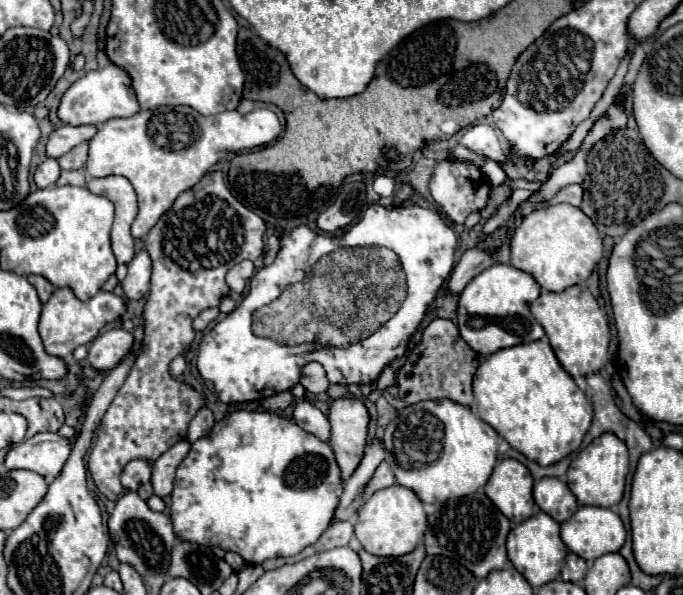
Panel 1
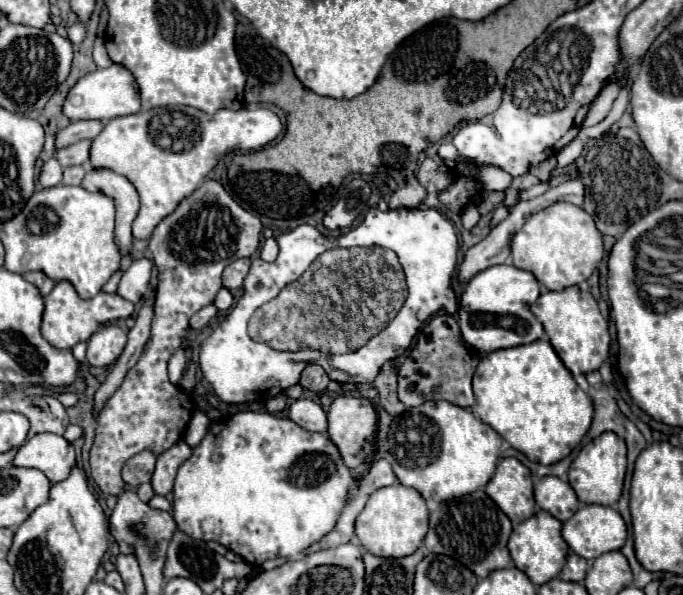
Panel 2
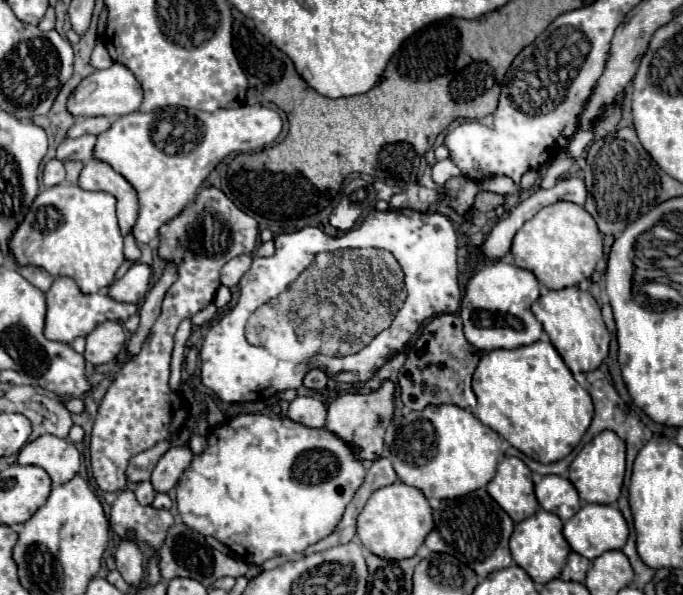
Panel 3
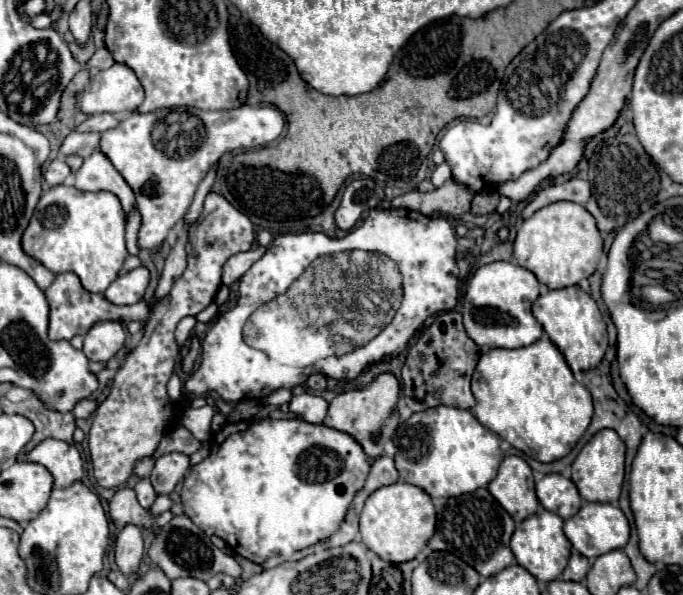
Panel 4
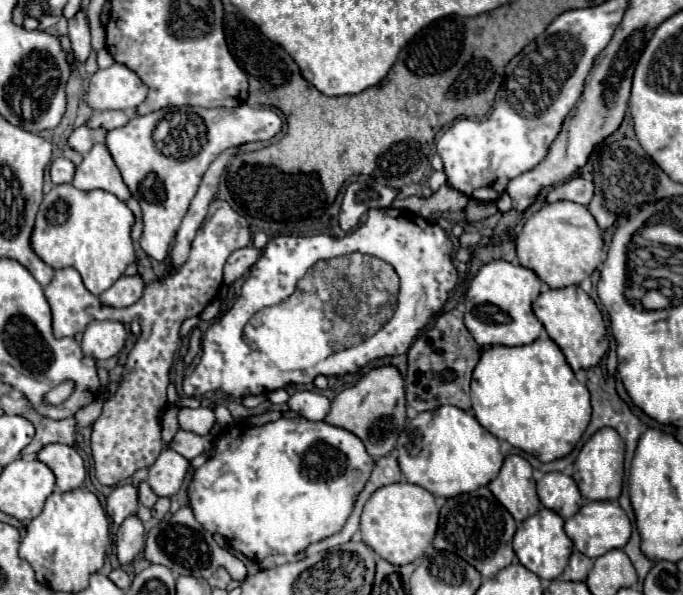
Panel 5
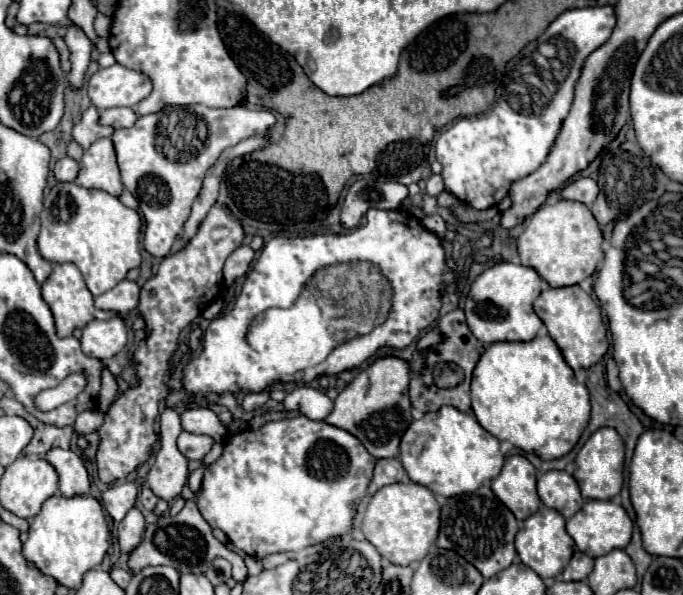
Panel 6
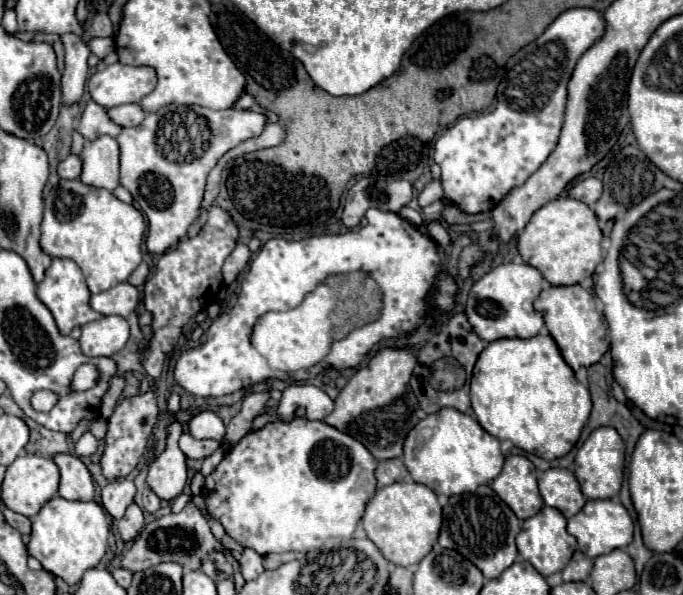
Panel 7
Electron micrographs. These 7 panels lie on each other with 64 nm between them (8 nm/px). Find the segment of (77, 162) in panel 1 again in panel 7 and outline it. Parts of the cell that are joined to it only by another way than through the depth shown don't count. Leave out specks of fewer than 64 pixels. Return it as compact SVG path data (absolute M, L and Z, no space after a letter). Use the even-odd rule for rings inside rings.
M88 102L80 122L78 122L78 128L76 128L86 140L96 140L98 136L102 134L108 134L108 136L116 136L120 132L120 126L116 126L114 122L108 122L108 116L106 116L106 108L98 106L96 102Z

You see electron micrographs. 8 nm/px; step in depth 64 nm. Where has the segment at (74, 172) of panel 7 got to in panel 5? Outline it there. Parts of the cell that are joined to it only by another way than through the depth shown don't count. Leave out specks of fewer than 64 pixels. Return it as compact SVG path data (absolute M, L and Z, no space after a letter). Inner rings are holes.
M56 158L52 164L50 164L50 180L52 184L66 184L66 182L72 182L74 178L74 164L66 158Z

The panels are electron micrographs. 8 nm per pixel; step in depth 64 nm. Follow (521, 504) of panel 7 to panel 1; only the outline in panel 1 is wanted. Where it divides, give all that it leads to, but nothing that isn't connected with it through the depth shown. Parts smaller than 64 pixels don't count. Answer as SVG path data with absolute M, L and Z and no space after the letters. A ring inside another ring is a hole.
M506 458L496 464L490 480L484 486L484 492L512 522L512 526L516 526L536 512L532 484L534 478L530 470L518 460Z

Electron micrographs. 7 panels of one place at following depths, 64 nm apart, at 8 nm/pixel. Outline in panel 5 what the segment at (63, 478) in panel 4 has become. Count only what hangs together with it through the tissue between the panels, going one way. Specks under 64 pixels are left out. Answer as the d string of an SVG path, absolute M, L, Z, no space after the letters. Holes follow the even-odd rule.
M46 444L36 458L44 462L56 476L56 488L62 492L84 486L86 468L74 446L66 444Z

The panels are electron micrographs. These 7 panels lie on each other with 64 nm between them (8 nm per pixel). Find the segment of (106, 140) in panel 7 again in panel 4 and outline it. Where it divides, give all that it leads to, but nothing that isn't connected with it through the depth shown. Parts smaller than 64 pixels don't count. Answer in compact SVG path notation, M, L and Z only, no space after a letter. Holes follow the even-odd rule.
M94 150L84 160L82 168L74 176L74 186L78 190L90 190L90 192L96 192L96 190L112 192L114 196L118 196L126 218L130 216L132 208L136 206L132 188L128 186L128 182L118 174L118 170L112 166L112 162L100 150Z

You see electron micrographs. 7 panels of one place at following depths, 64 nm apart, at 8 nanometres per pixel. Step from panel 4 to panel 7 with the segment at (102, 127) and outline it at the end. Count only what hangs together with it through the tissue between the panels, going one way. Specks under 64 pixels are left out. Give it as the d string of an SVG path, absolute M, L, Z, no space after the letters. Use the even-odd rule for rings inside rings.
M124 104L124 106L110 108L108 116L110 116L110 120L114 124L118 124L118 126L124 128L124 126L138 126L144 120L146 112L138 104Z

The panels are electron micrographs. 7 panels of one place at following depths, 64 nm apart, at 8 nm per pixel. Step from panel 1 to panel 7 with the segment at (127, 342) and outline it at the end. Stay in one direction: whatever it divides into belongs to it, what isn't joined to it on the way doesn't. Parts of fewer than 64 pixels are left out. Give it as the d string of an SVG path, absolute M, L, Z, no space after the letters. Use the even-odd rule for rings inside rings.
M104 316L82 326L80 346L86 356L112 356L128 342L128 322L120 316Z

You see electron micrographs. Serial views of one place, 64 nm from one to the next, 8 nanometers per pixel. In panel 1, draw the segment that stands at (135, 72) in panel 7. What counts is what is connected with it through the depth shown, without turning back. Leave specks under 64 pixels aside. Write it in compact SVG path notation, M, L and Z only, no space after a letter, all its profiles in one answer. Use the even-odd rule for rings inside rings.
M108 64L104 68L86 72L64 92L58 106L58 118L70 126L98 126L110 118L130 118L138 110L140 106L136 102L136 94L130 86L130 78L126 70L120 70L120 66L114 66L114 64Z

